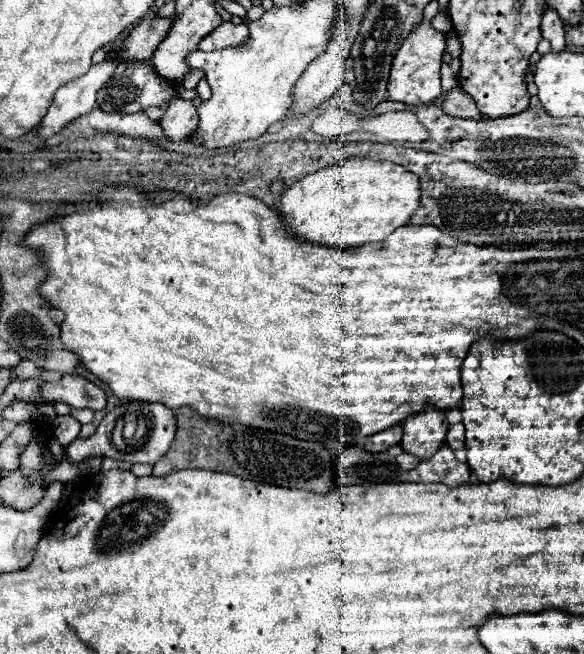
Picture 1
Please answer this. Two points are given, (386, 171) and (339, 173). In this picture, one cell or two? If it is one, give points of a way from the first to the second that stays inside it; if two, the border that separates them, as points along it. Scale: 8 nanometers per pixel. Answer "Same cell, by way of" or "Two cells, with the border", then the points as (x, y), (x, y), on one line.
Same cell, by way of (362, 171)

